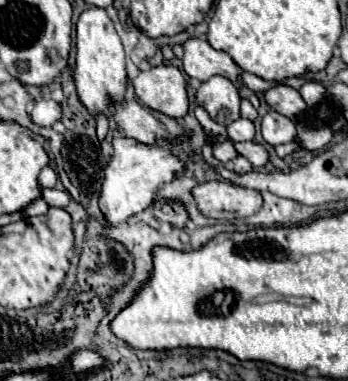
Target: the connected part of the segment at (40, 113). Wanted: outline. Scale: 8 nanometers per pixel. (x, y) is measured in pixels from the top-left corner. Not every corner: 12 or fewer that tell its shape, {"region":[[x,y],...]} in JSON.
{"region":[[40,99],[32,109],[32,121],[50,127],[62,117],[60,103]]}

